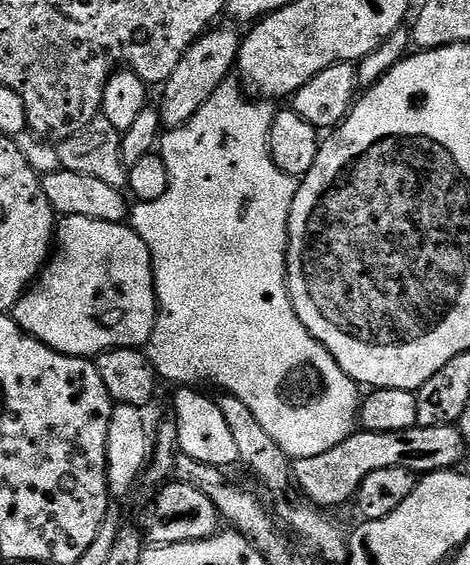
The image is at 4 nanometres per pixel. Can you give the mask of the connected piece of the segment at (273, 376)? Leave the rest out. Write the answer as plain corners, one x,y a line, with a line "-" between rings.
229,78
210,94
206,106
190,118
180,128
165,131
158,141
158,154
166,162
166,174
168,175
168,189
162,198
145,204
137,203
134,208
134,219
130,226
146,242
146,246
152,255
152,273
156,279
156,325
150,334
146,345
148,360
154,366
157,377
161,381
176,380
180,372
208,372
208,376
227,395
246,402
254,418
262,425
262,430
282,446
282,450
290,458
302,456
317,456
326,454
326,450
334,450
342,441
348,439
353,432
357,431
360,420
362,403
362,388
356,381
351,380
338,362
329,354
324,346
312,337
310,330
302,326
298,314
294,314
294,306
290,302
288,293
288,219
290,210
294,206
297,177
286,174
274,166
274,158
270,154
268,135
270,126
274,122
278,111
275,103
263,98
249,98
241,81

